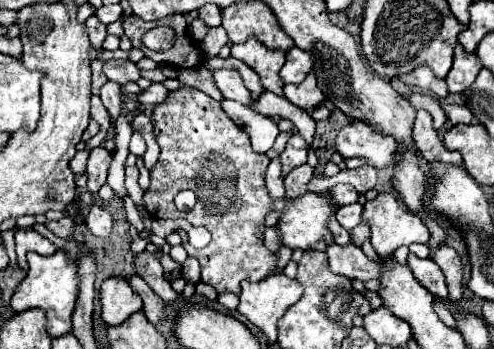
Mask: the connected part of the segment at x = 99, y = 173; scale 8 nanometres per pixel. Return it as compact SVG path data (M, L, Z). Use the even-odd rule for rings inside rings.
M101 145L91 149L91 157L89 157L89 163L87 163L87 175L89 175L87 189L91 193L97 193L99 187L105 185L109 163L111 163L111 153L109 151L105 151Z

